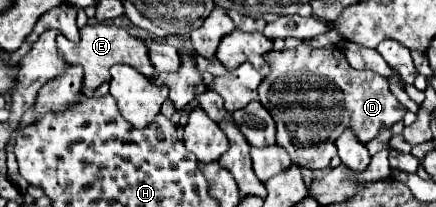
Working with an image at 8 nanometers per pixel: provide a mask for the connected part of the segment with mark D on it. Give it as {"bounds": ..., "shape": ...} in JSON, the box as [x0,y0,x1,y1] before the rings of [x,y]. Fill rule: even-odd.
{"bounds":[259,45,408,167],"shape":[[[299,45],[295,49],[271,51],[265,55],[265,61],[271,73],[259,85],[259,101],[277,123],[277,145],[285,147],[299,167],[329,167],[329,161],[335,157],[333,143],[345,129],[353,129],[357,139],[367,145],[383,127],[403,121],[408,111],[391,93],[385,77],[373,71],[355,71],[337,47],[311,49]]]}

